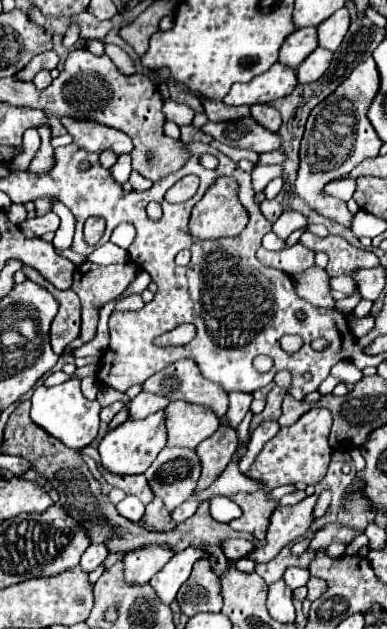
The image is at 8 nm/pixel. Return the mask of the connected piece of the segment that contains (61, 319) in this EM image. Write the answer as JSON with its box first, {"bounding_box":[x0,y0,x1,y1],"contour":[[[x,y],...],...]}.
{"bounding_box":[23,267,81,355],"contour":[[[23,267],[23,273],[31,281],[37,281],[37,283],[45,285],[53,293],[53,297],[59,301],[59,313],[55,315],[55,319],[51,323],[51,347],[53,347],[53,351],[57,355],[61,355],[65,345],[79,337],[79,325],[81,325],[81,303],[79,303],[79,297],[71,289],[69,291],[61,291],[61,289],[53,287],[33,267]]]}

